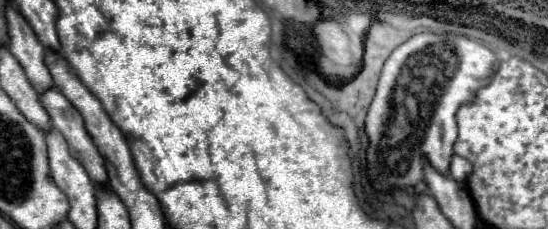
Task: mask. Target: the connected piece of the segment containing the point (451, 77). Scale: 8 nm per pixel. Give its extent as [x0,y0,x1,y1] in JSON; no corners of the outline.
[365,33,499,189]

